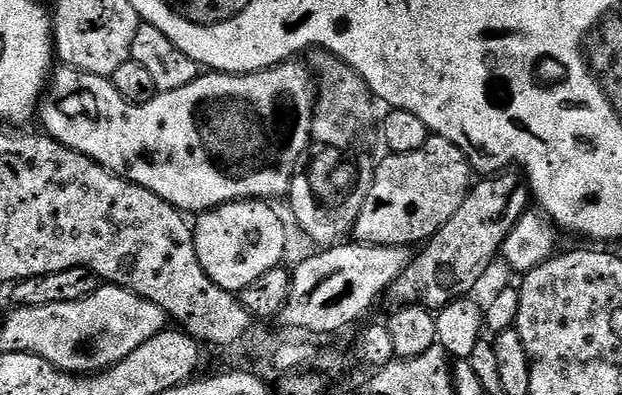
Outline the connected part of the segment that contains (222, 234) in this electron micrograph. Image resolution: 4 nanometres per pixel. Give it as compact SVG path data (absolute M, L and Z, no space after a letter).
M267 201L227 202L225 206L203 211L197 218L200 219L194 222L192 235L198 260L206 276L223 290L238 292L246 288L246 284L258 280L262 272L270 272L270 268L283 263L285 233Z

